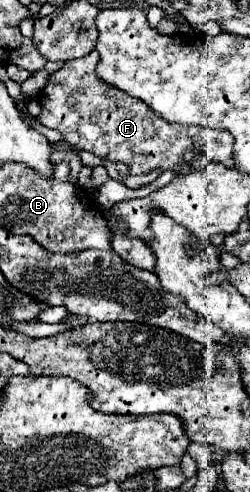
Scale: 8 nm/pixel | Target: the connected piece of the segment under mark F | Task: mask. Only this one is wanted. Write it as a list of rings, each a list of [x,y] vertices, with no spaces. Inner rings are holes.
[[[94,51],[80,59],[66,61],[58,71],[50,73],[50,81],[40,93],[40,105],[42,113],[38,121],[44,127],[60,131],[64,141],[82,151],[90,151],[100,159],[126,163],[130,175],[142,175],[150,169],[192,173],[210,161],[234,167],[234,137],[228,131],[196,125],[188,127],[160,119],[144,101],[124,95],[124,91],[104,83],[94,73]],[[194,159],[200,159],[200,165],[190,165]]]

